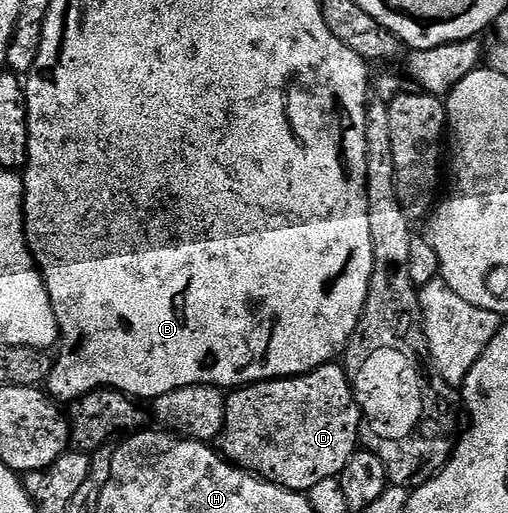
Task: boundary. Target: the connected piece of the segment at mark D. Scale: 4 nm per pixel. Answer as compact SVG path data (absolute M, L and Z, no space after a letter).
M338 363L321 365L301 377L284 377L276 381L257 381L255 385L241 386L226 398L226 422L216 445L223 457L240 469L273 481L285 489L308 491L324 479L338 477L360 449L358 432L364 429L362 410L354 398L352 377Z

